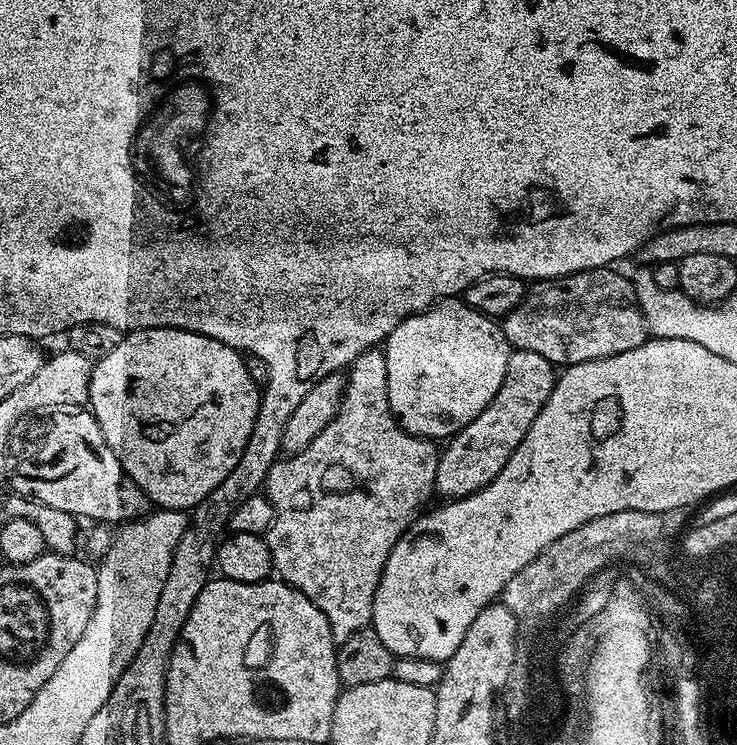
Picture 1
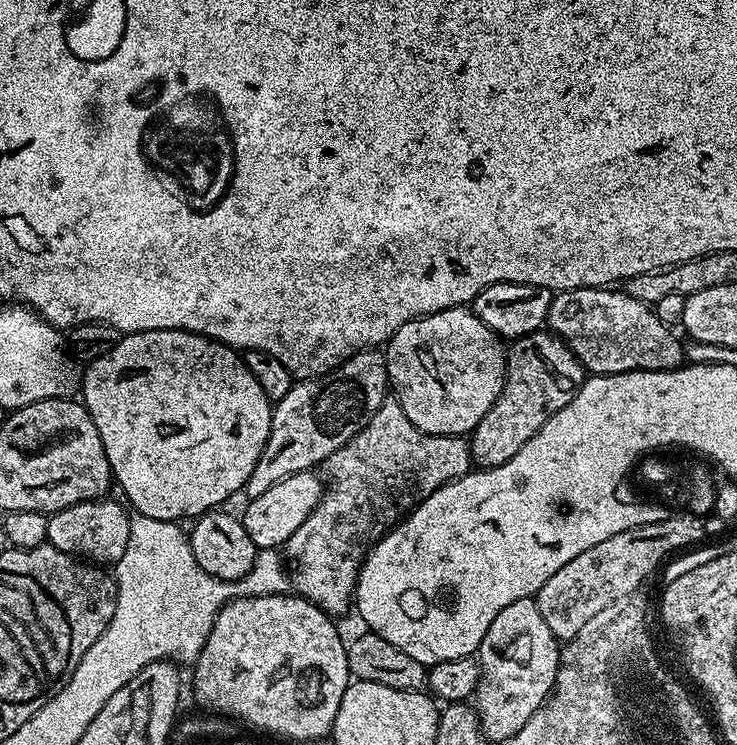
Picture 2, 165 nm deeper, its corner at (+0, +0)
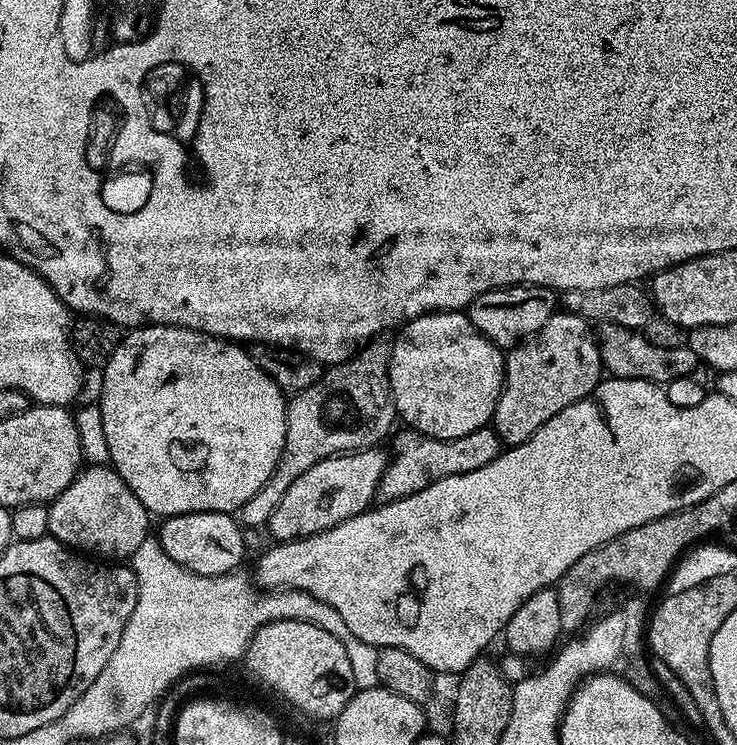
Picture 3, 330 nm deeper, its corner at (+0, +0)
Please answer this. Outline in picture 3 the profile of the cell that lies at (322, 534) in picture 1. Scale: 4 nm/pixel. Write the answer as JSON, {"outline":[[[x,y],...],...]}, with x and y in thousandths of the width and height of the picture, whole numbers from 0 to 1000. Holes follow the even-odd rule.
{"outline":[[[666,572],[650,574],[627,588],[615,591],[590,591],[570,580],[547,579],[543,581],[539,579],[531,587],[533,591],[529,616],[516,643],[513,662],[514,670],[521,674],[544,671],[556,663],[567,663],[567,658],[578,658],[578,652],[600,642],[611,642],[616,636],[638,636],[638,631],[649,631],[649,626],[659,626],[659,620],[670,620],[670,615],[676,615],[681,605],[678,585]]]}

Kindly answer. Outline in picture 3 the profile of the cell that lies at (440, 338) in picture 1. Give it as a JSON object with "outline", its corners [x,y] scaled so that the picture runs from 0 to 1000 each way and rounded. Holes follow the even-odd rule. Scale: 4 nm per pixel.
{"outline":[[[609,416],[605,419],[581,419],[577,424],[569,424],[555,430],[536,447],[532,458],[532,474],[526,487],[526,511],[532,525],[532,541],[537,545],[539,560],[550,564],[552,573],[562,580],[570,580],[575,585],[582,585],[590,591],[615,591],[627,588],[650,574],[664,573],[668,557],[673,549],[673,541],[678,538],[678,526],[684,522],[684,485],[685,474],[673,463],[666,462],[646,439],[638,432],[638,427],[624,416]]]}

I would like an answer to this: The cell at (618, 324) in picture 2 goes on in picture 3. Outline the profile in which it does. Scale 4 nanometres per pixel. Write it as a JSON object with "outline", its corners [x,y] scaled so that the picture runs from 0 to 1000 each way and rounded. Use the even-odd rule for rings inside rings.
{"outline":[[[818,434],[813,439],[811,464],[818,495],[834,509],[874,510],[904,518],[906,513],[934,506],[950,491],[947,479],[932,463],[915,468],[891,466],[870,444],[833,435]]]}

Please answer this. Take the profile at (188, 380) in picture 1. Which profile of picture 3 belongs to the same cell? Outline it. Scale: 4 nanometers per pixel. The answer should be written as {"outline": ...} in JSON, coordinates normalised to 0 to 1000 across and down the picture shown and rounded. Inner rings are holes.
{"outline":[[[198,435],[178,442],[164,455],[160,470],[149,475],[138,498],[138,529],[133,538],[136,580],[141,584],[141,596],[152,616],[148,617],[149,627],[161,636],[166,647],[171,647],[171,652],[176,652],[176,658],[182,658],[182,668],[187,668],[187,674],[193,674],[193,679],[208,694],[227,695],[259,687],[324,689],[327,679],[339,674],[339,668],[345,668],[345,663],[361,652],[361,642],[372,636],[372,626],[377,626],[377,615],[388,593],[391,544],[387,528],[343,486],[335,466],[297,451],[282,451],[263,440],[240,440],[237,435]]]}

